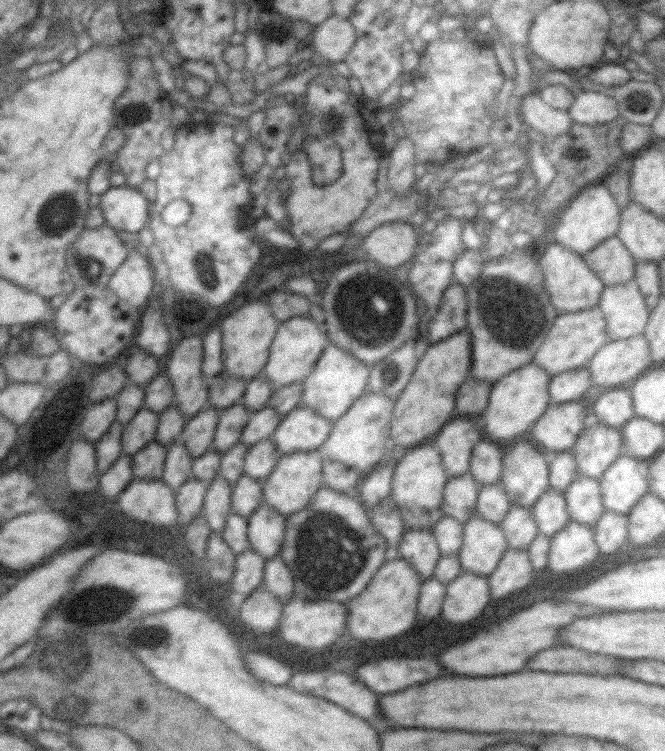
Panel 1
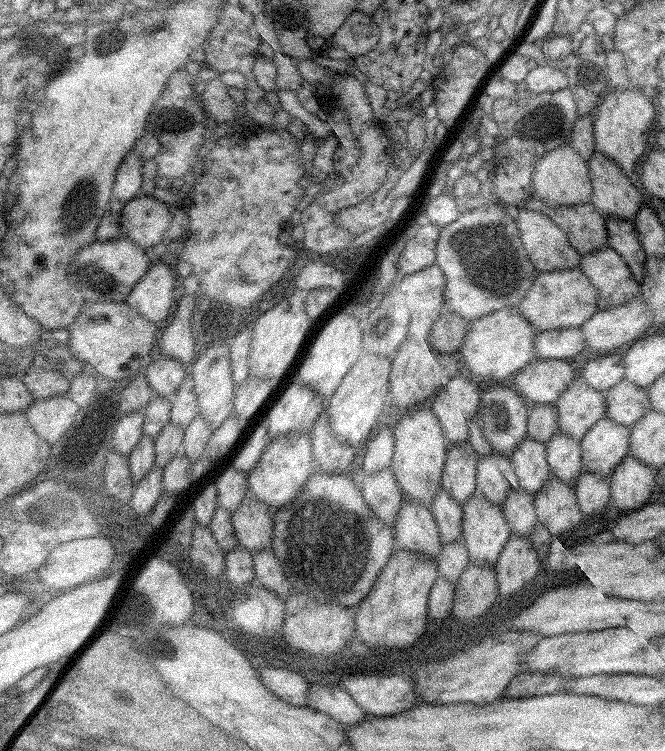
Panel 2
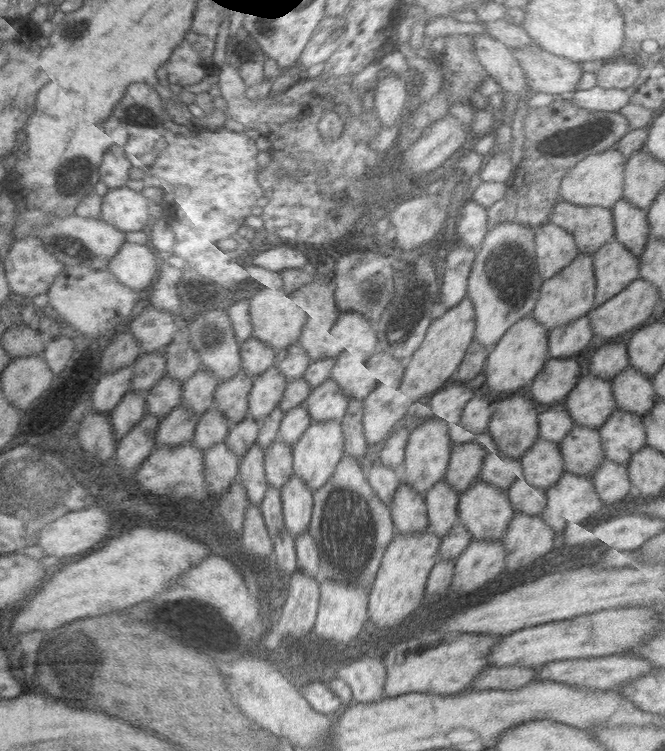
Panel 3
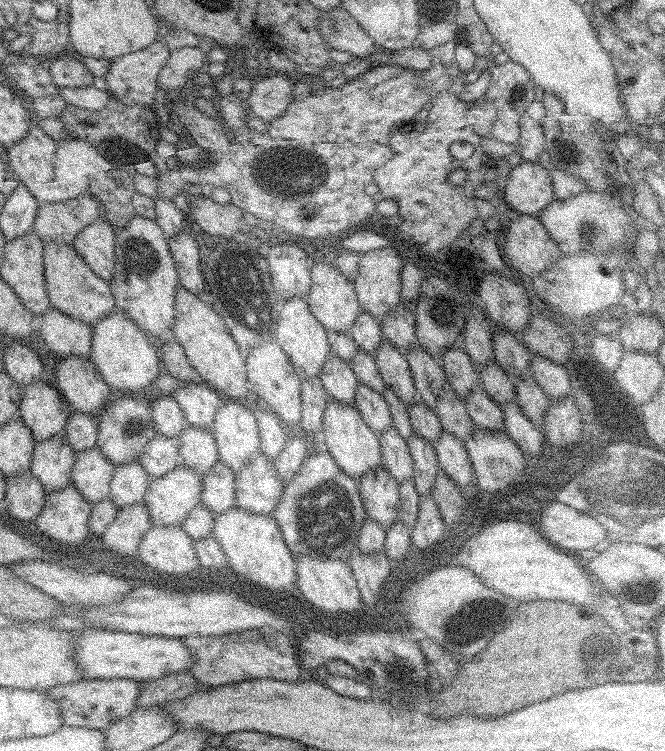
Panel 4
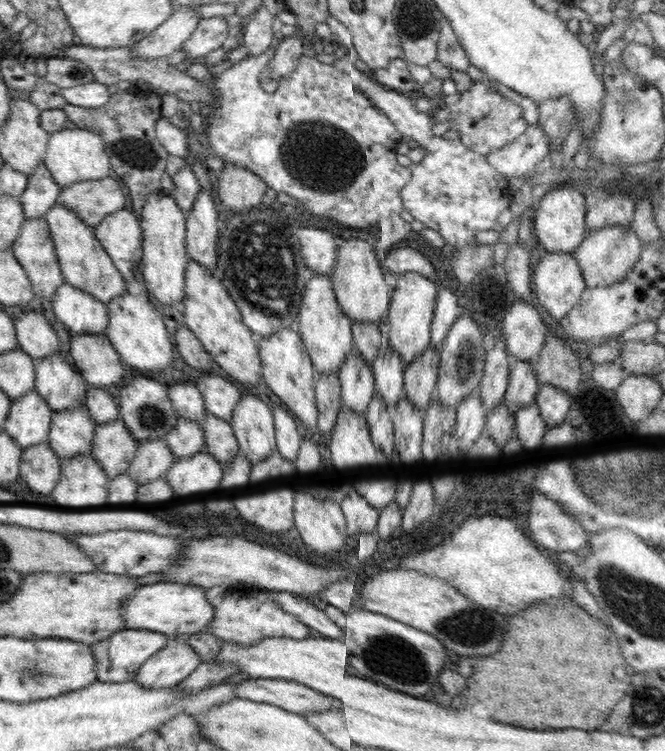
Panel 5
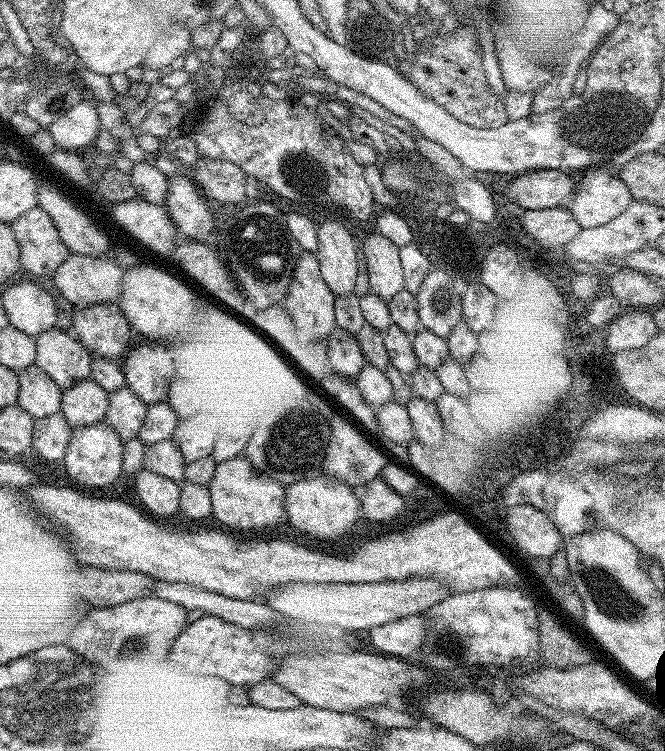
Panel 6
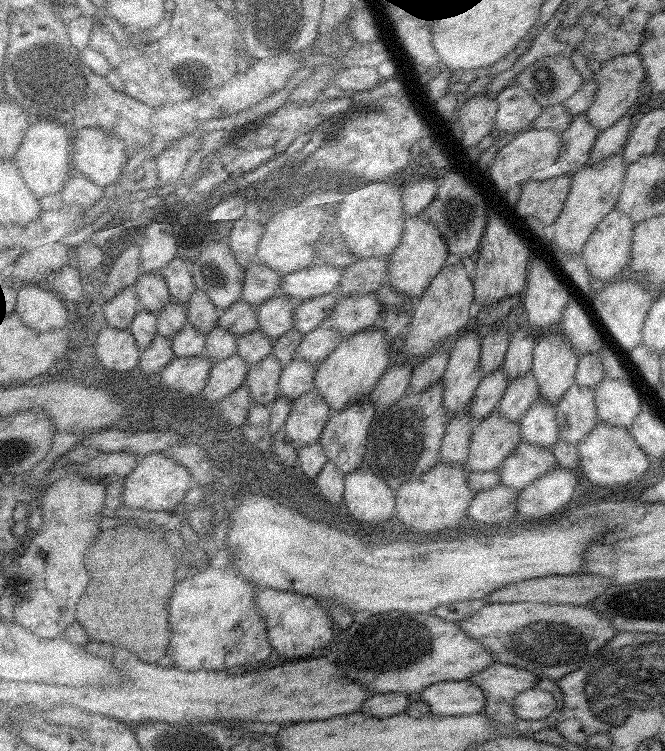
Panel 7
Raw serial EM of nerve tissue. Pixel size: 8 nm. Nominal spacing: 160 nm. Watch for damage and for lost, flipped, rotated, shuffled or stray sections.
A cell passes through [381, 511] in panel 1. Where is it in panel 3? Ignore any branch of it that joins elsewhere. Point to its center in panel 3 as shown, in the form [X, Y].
[384, 482]

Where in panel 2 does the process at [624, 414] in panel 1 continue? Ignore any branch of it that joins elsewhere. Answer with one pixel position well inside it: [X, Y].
[604, 372]

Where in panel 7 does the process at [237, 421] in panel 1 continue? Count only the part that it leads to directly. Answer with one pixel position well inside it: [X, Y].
[274, 316]

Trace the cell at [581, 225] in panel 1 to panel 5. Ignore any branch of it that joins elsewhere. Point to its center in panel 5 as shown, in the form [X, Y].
[75, 155]

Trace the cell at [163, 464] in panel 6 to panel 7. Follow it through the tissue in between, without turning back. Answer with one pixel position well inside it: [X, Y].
[528, 463]

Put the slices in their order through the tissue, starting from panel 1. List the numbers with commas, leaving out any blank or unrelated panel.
1, 2, 3, 4, 5, 6, 7

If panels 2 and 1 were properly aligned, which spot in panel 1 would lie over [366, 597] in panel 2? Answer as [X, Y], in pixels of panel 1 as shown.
[362, 584]

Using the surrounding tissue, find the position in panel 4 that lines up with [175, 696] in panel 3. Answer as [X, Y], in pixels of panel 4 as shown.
[517, 680]

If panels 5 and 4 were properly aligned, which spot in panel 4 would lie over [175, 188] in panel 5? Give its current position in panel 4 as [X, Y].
[150, 200]

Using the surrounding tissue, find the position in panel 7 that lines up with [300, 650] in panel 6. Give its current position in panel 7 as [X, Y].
[378, 656]

